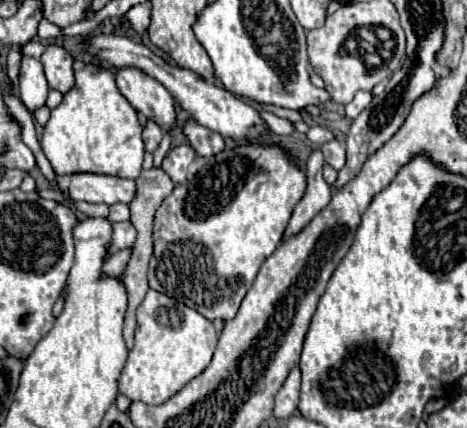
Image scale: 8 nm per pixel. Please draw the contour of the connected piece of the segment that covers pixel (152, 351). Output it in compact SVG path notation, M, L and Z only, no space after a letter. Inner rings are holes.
M152 289L146 293L142 305L138 307L136 317L136 343L122 369L118 389L132 401L162 405L210 365L218 335L212 321L208 321L204 315ZM172 311L176 311L176 315L180 317L176 325L170 321Z

